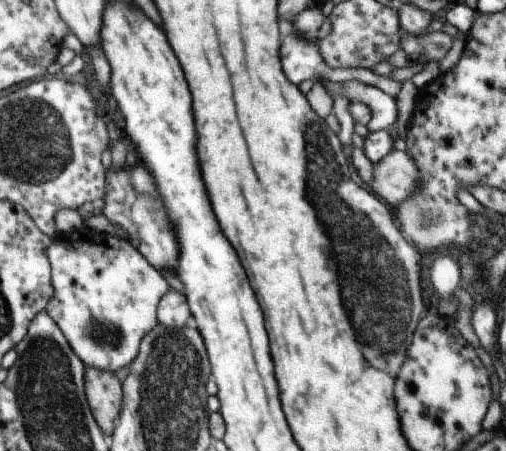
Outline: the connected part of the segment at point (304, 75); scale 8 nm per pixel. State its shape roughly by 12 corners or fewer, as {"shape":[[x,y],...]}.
{"shape":[[287,31],[283,70],[303,80],[356,80],[395,97],[400,82],[366,68],[329,68],[318,44]]}

